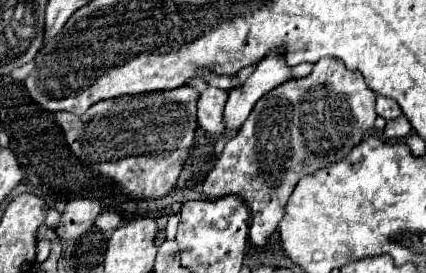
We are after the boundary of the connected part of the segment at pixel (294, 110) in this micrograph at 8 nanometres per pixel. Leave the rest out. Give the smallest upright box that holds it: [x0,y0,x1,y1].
[204,58,376,252]

